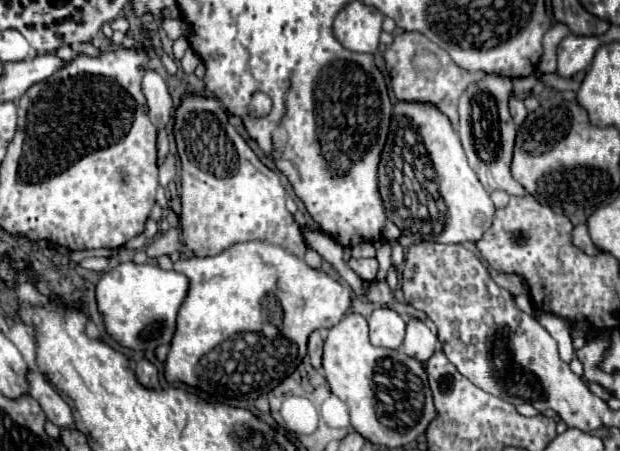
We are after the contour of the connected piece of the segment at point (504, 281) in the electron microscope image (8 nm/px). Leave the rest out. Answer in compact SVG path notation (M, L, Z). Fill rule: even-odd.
M493 274L491 278L493 278L493 282L495 282L499 288L509 290L513 296L527 294L527 286L525 286L525 282L523 282L517 274Z

